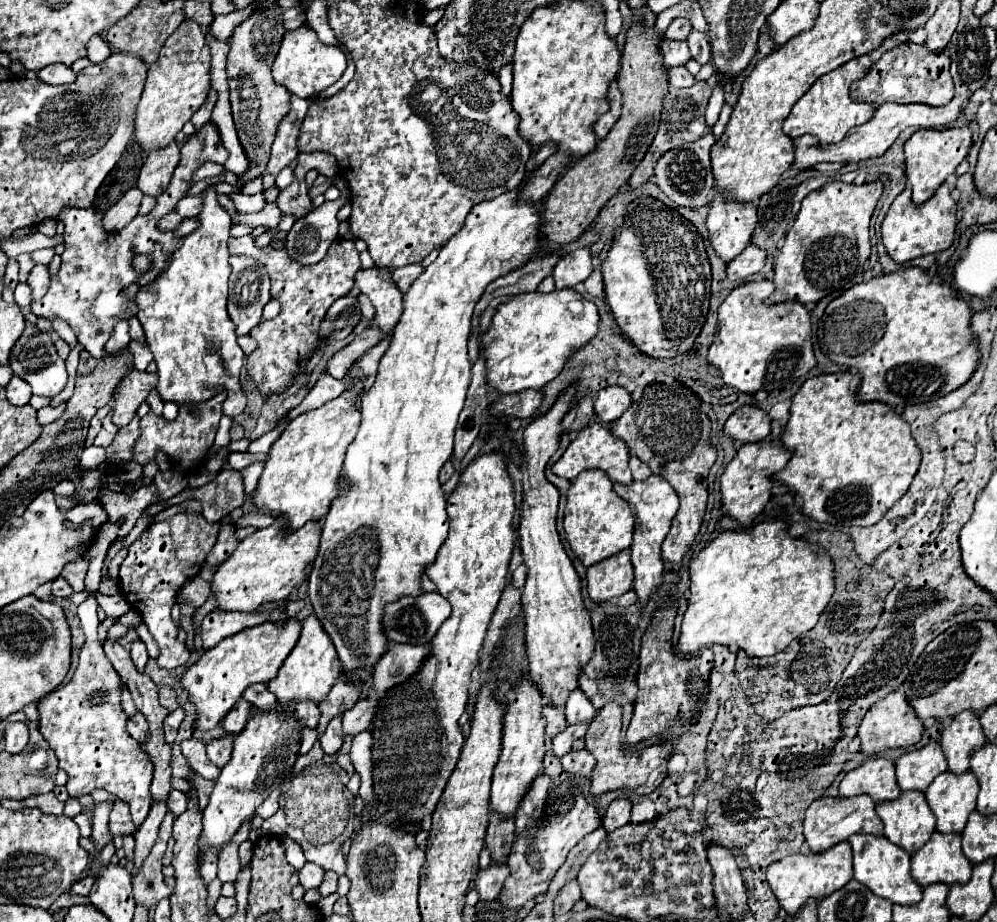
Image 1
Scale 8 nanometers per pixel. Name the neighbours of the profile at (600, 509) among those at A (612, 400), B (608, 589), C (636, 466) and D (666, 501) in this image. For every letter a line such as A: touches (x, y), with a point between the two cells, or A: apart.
A: apart
B: touches (608, 557)
C: apart
D: touches (630, 510)

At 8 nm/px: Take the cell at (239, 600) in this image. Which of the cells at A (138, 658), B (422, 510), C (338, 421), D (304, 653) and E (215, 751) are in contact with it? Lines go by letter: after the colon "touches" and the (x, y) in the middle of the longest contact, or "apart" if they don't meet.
A: apart
B: touches (318, 547)
C: touches (301, 526)
D: apart
E: apart

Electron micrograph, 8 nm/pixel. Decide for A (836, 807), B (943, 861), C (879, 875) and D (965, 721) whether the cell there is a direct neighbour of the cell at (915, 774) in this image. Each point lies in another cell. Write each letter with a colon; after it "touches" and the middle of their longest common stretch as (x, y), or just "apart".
A: apart
B: apart
C: apart
D: touches (944, 755)

